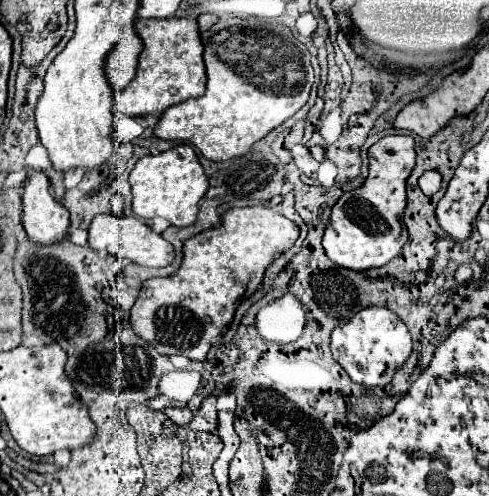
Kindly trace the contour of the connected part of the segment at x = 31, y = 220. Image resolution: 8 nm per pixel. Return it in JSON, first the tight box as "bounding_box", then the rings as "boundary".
{"bounding_box":[23,172,69,244],"boundary":[[[33,172],[23,186],[23,226],[37,244],[59,242],[67,236],[69,212],[49,192],[45,172]]]}

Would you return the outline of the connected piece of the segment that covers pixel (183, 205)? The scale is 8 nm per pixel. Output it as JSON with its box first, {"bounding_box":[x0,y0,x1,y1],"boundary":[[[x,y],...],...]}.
{"bounding_box":[129,144,207,226],"boundary":[[[179,144],[171,150],[143,156],[129,174],[129,184],[133,192],[133,212],[139,218],[161,216],[173,226],[191,226],[197,220],[199,200],[207,192],[207,176],[195,150],[189,144]]]}

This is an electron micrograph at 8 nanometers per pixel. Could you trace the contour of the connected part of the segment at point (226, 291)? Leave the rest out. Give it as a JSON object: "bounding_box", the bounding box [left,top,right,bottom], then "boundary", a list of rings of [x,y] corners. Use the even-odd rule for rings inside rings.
{"bounding_box":[129,206,299,360],"boundary":[[[267,206],[227,210],[221,216],[221,224],[217,228],[203,230],[201,234],[195,234],[193,238],[185,240],[183,264],[175,274],[165,278],[149,278],[143,282],[129,318],[135,334],[147,340],[163,356],[181,354],[187,356],[189,360],[205,360],[211,342],[233,320],[237,302],[245,296],[251,296],[261,286],[265,270],[273,262],[275,254],[289,250],[297,238],[299,238],[297,224]]]}

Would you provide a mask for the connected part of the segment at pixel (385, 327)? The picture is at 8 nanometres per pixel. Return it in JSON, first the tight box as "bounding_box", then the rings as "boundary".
{"bounding_box":[331,306,411,388],"boundary":[[[369,306],[347,322],[339,322],[331,332],[331,352],[353,382],[375,388],[391,382],[397,368],[411,354],[411,334],[405,322],[385,306]]]}

